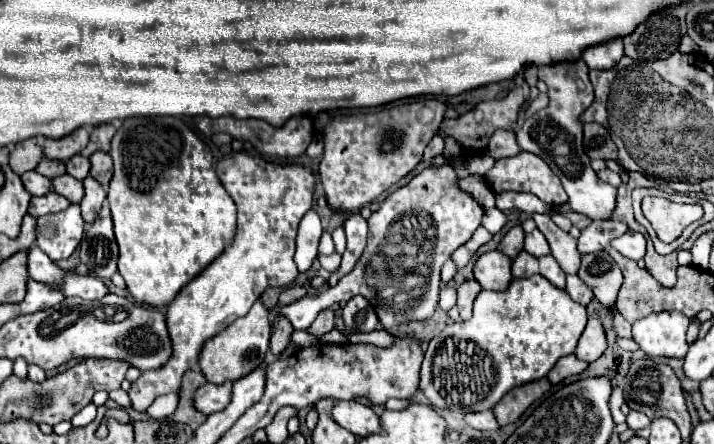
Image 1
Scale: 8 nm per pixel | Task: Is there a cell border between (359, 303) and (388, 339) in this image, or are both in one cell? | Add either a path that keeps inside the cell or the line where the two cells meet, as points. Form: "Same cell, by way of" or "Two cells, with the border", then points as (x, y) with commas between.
Two cells, with the border (345, 332), (371, 333), (372, 331), (379, 329), (380, 327)

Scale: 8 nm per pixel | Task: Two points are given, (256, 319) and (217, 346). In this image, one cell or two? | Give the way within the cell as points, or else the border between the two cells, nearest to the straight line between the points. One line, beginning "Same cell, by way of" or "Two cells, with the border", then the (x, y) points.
Same cell, by way of (218, 343)

